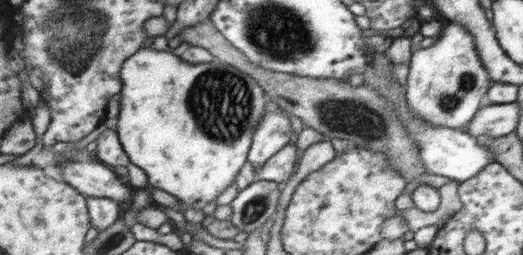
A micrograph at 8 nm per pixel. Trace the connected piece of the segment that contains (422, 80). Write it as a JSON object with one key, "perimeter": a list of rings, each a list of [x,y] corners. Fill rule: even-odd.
{"perimeter":[[[457,21],[445,22],[431,46],[410,53],[405,102],[411,116],[435,128],[467,128],[477,114],[481,96],[489,88],[488,72],[479,58],[470,30]]]}

